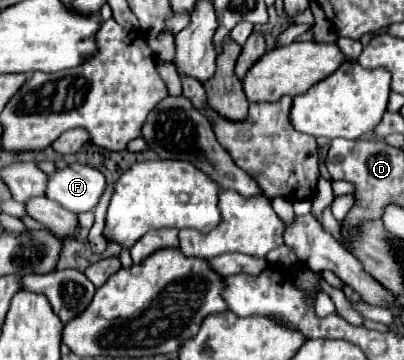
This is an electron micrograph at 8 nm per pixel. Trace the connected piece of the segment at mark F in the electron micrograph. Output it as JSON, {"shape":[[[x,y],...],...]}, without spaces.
{"shape":[[[74,162],[66,168],[56,168],[56,172],[48,176],[46,198],[58,202],[62,208],[74,214],[80,214],[96,208],[104,188],[106,180],[102,172]]]}

